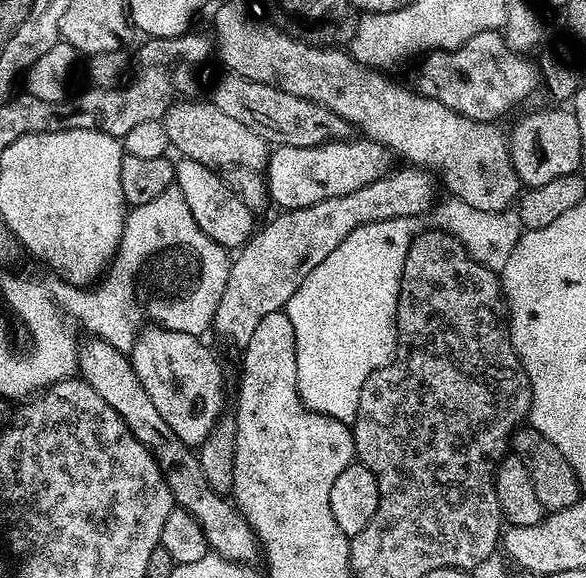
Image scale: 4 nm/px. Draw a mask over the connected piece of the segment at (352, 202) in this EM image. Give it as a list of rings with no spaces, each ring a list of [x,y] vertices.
[[[420,167],[394,168],[388,175],[351,191],[351,195],[339,195],[335,199],[323,199],[311,207],[278,212],[274,221],[258,228],[253,236],[236,250],[233,266],[228,266],[221,286],[219,307],[215,307],[212,332],[226,337],[231,344],[243,347],[251,343],[255,327],[267,319],[267,315],[284,310],[285,304],[299,291],[303,279],[355,231],[367,223],[399,217],[421,217],[434,208],[433,196],[438,182],[434,174]]]

